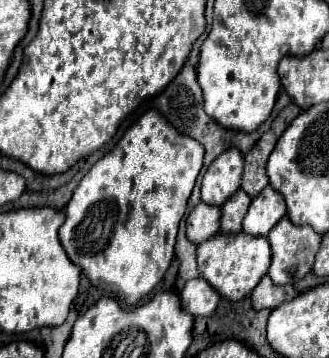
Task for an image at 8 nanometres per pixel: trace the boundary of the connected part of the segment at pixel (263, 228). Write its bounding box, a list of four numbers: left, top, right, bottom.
[242,186,286,236]

